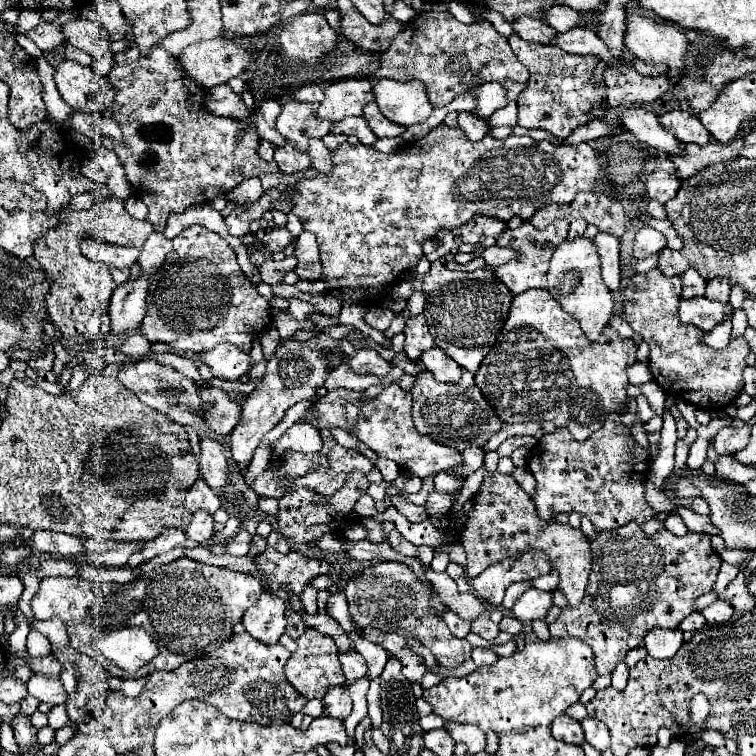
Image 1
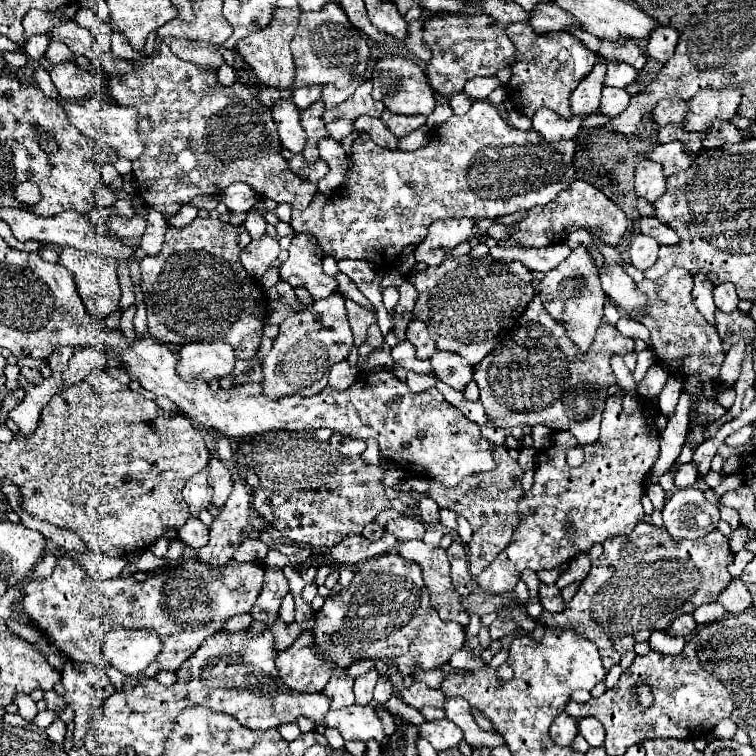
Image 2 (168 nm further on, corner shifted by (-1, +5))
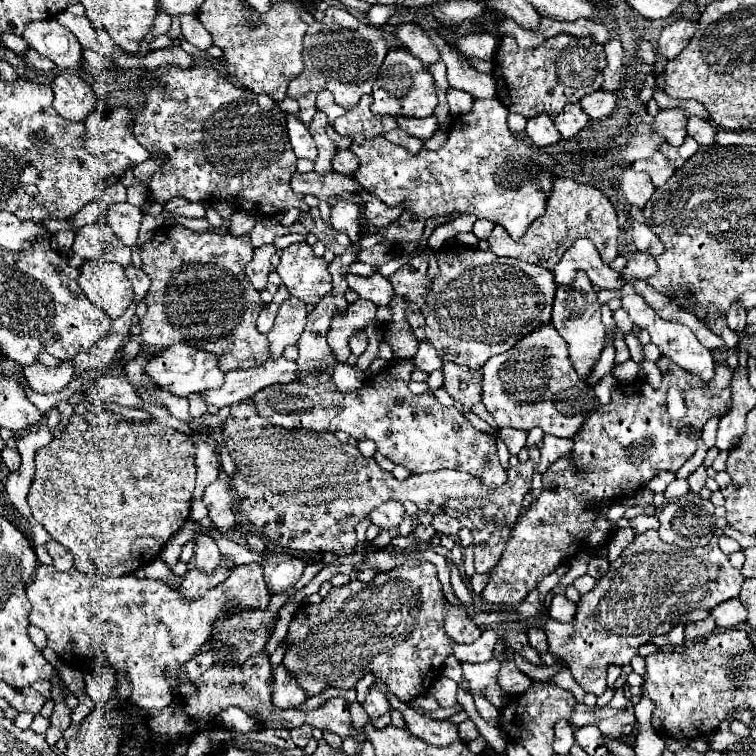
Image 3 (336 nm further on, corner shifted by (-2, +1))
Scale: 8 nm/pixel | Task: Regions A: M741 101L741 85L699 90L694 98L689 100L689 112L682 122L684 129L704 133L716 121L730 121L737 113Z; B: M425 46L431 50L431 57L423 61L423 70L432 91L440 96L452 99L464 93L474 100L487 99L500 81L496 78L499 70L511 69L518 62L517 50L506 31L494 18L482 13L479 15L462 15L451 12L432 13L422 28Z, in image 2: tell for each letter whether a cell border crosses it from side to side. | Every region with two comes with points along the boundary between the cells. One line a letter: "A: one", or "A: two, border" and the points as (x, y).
A: one
B: two, border (494, 75), (475, 75), (470, 77), (463, 85), (463, 92)

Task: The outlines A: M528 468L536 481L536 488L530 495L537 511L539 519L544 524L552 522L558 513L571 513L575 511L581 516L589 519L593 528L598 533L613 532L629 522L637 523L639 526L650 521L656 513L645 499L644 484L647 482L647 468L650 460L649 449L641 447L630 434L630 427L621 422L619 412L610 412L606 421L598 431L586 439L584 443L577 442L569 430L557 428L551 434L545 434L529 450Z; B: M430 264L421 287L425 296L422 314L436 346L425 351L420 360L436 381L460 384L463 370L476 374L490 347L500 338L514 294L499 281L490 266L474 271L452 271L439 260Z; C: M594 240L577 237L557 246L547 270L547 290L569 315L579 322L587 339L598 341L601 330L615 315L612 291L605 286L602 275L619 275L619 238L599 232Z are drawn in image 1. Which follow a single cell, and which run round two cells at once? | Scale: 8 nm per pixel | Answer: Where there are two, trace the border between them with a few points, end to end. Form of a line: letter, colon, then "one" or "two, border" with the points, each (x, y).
A: one
B: two, border (436, 346), (448, 354), (463, 369)
C: two, border (594, 240), (598, 258), (601, 275)

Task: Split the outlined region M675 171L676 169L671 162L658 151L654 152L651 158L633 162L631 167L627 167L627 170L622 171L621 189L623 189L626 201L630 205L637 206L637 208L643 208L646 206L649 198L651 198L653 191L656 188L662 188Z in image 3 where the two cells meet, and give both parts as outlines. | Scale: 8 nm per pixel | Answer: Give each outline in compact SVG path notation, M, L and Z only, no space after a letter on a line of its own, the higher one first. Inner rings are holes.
M654 152L651 158L633 162L631 166L636 172L648 174L656 188L662 188L676 171L675 167L661 152Z
M627 167L627 170L622 171L621 189L628 204L641 209L646 206L656 187L648 174Z

